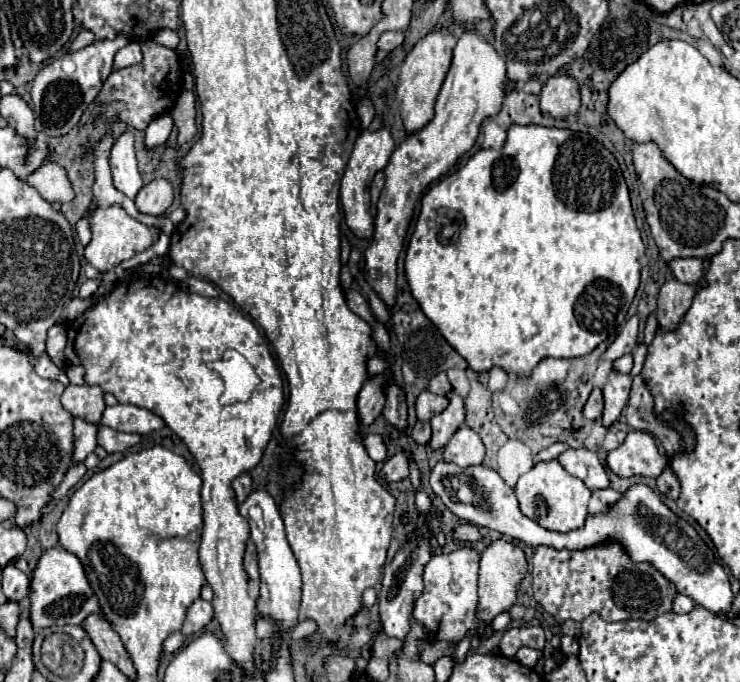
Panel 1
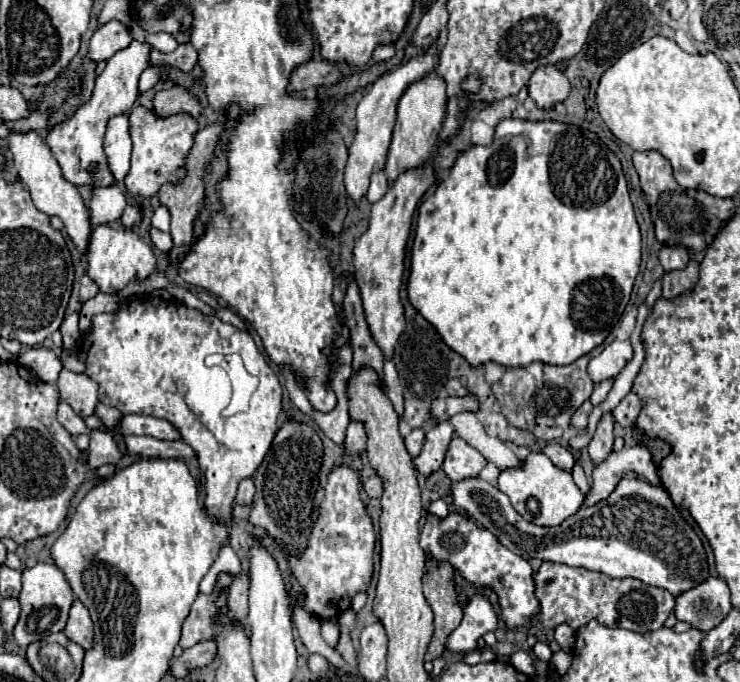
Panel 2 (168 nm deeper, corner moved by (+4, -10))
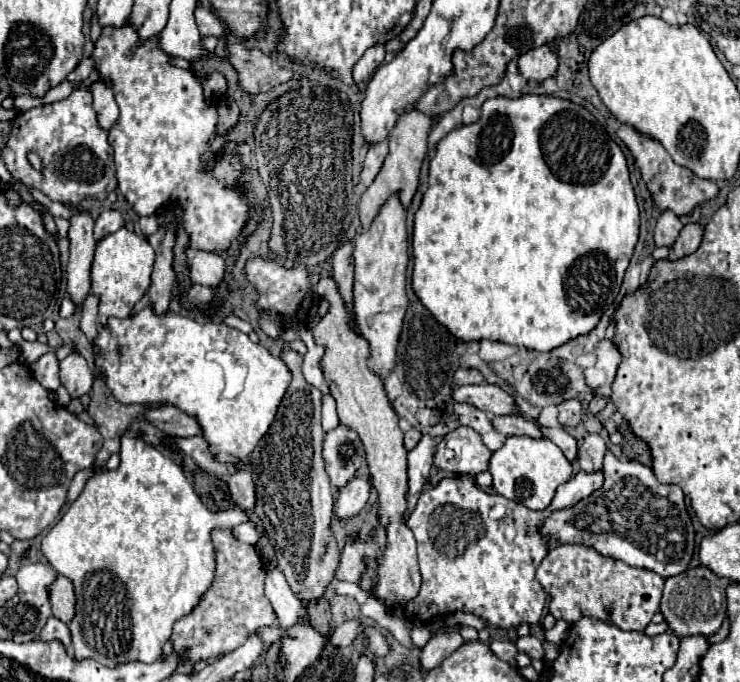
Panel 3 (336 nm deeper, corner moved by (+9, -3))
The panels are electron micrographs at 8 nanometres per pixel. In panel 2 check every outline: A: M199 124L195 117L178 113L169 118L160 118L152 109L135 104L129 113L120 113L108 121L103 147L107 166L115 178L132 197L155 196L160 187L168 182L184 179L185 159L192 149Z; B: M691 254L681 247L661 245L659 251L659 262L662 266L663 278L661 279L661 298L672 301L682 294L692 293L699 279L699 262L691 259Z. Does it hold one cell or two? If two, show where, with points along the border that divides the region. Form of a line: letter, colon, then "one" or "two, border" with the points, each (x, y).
A: two, border (127, 113), (129, 136), (131, 138), (130, 164), (122, 183)
B: two, border (690, 258), (682, 269), (675, 269), (665, 273)

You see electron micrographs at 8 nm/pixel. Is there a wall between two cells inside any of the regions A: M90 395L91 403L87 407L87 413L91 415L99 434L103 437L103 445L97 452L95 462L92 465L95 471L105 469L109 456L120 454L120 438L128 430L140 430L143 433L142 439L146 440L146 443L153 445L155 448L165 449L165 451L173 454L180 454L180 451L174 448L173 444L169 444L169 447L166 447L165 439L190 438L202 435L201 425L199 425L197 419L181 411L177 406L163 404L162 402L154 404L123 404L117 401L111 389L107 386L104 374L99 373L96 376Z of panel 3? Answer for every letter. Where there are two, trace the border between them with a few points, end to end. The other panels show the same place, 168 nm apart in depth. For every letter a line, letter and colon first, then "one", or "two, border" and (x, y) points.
A: two, border (164, 405), (152, 408), (146, 414), (146, 418), (171, 438)

